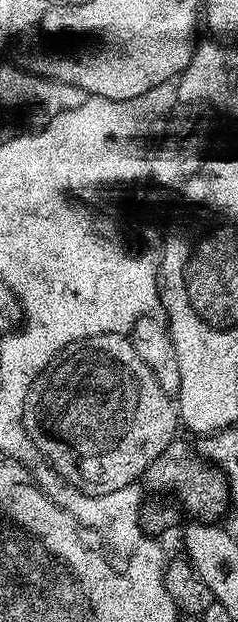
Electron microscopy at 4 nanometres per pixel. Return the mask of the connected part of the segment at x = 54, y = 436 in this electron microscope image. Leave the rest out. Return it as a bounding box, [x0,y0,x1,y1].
[23,333,179,497]

